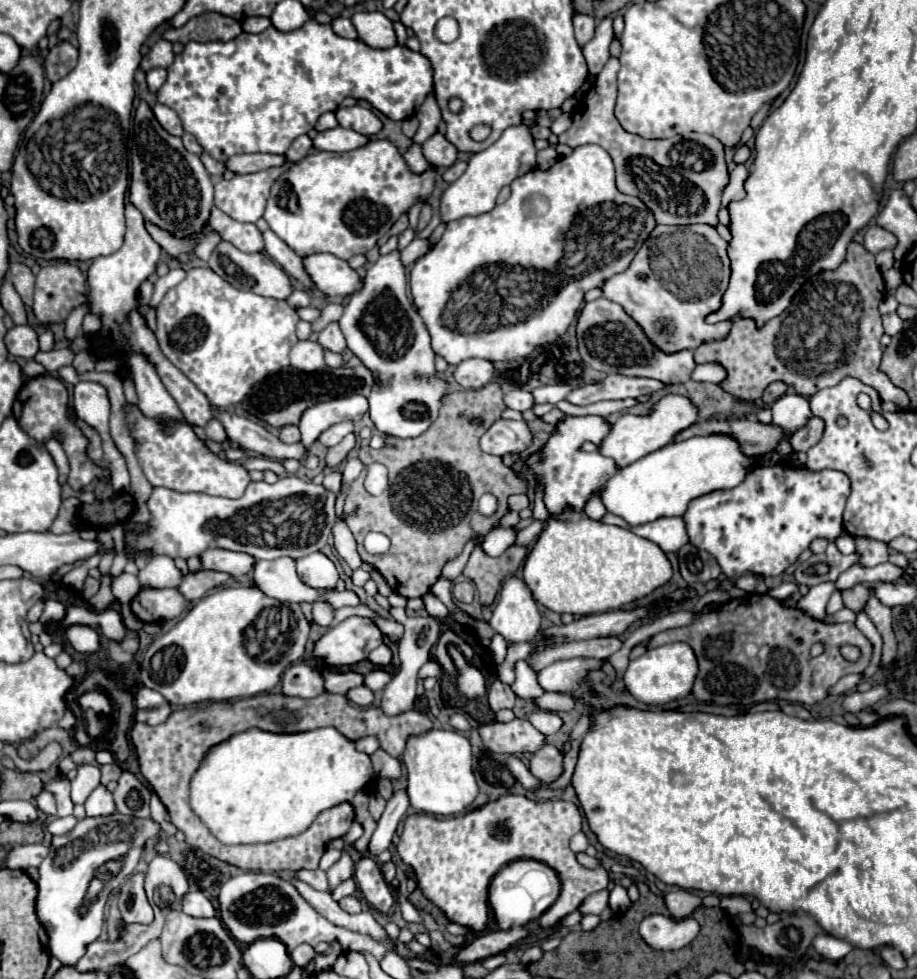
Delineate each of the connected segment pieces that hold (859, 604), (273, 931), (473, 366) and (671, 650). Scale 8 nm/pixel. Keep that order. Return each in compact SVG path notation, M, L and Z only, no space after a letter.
M857 584L857 586L849 588L849 590L843 590L841 596L843 596L843 602L845 602L845 606L849 610L859 612L859 610L863 610L863 606L865 606L865 602L869 598L869 588L863 586L863 584Z
M241 872L227 882L221 884L219 892L219 910L223 906L223 922L229 934L239 940L241 944L253 944L261 938L277 938L293 952L299 944L307 942L317 946L319 942L339 942L343 950L367 950L377 960L387 952L381 942L369 938L369 934L357 934L353 930L345 930L343 926L333 926L327 918L317 914L291 886L289 880L281 878L279 874L265 874L265 872Z
M471 358L471 360L463 360L455 368L453 376L463 388L483 388L485 384L489 384L493 372L495 372L493 362L483 358Z
M673 642L667 646L651 648L647 654L629 662L625 670L625 686L627 690L641 702L647 704L665 704L671 700L679 700L691 692L693 680L697 676L697 660L693 648L687 642Z

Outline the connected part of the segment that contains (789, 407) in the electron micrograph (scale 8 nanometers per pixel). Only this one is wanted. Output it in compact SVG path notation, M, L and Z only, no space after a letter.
M795 392L783 394L779 400L773 402L771 410L773 410L773 424L785 428L787 432L799 430L813 416L809 410L809 402Z

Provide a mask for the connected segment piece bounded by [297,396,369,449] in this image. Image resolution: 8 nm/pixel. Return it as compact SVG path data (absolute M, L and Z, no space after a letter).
M349 396L349 398L333 398L329 402L319 402L305 410L299 420L301 442L310 449L313 442L319 438L323 430L329 426L343 422L343 420L359 420L367 412L367 398L365 396Z

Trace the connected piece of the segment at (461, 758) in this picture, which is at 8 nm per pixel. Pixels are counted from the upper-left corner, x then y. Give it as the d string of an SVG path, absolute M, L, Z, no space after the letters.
M427 730L425 734L413 734L407 738L401 758L407 768L407 776L409 776L407 796L409 796L411 806L417 812L453 816L457 812L463 812L475 800L477 784L475 784L475 776L473 776L473 768L471 768L471 744L463 734L459 734L455 730Z

